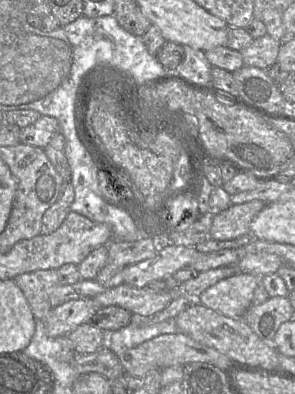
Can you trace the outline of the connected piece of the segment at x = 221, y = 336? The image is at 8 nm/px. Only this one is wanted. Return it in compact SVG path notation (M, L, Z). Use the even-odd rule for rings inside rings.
M196 303L180 312L174 320L179 333L216 349L232 361L245 362L265 368L279 367L277 350L262 341L241 318L229 318L200 303Z

